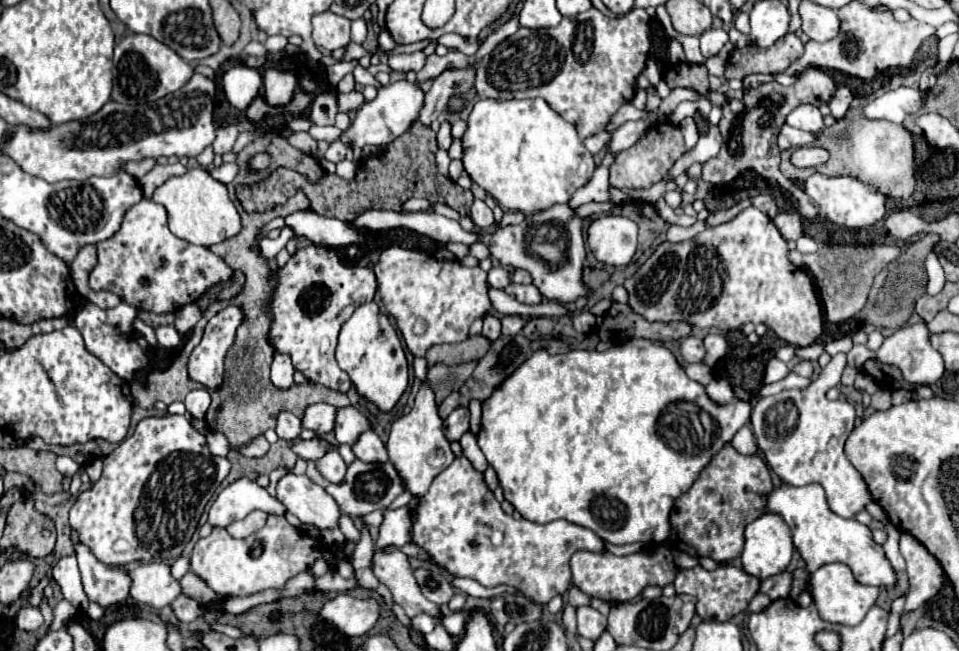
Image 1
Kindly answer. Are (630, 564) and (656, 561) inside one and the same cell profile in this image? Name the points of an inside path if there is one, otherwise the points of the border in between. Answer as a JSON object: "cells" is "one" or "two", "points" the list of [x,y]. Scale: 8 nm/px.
{"cells":"one","points":[[643,558]]}

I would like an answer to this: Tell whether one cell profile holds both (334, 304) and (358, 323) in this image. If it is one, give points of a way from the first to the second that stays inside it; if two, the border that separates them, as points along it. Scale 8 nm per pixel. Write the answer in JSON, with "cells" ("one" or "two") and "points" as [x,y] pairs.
{"cells":"two","points":[[350,377],[337,363],[335,353],[336,346],[338,345],[338,336],[342,324],[349,320],[349,317],[353,315],[359,305],[374,301]]}

